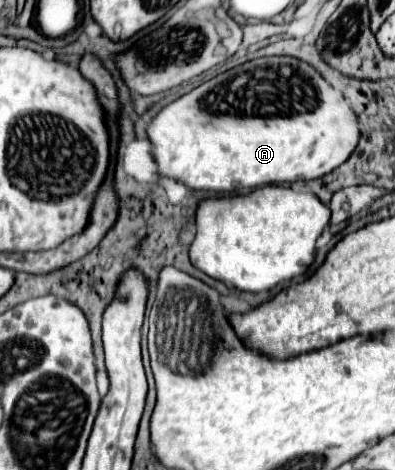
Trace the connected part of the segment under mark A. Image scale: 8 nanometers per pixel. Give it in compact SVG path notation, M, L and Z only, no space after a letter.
M261 57L261 59L253 59L247 61L235 69L229 69L217 77L213 77L211 81L203 83L201 87L193 89L191 93L179 97L177 101L169 103L167 107L163 107L147 125L145 129L147 139L153 145L151 157L157 165L157 175L159 179L175 179L181 181L187 189L193 191L215 191L215 193L229 193L229 191L241 191L241 189L257 189L263 185L281 185L281 183L293 183L293 181L309 181L309 179L319 179L325 177L327 173L331 173L333 169L337 169L341 163L345 163L349 159L349 155L353 153L353 149L357 147L359 141L359 123L355 113L351 111L349 103L339 95L339 91L335 91L311 65L293 59L293 57Z

